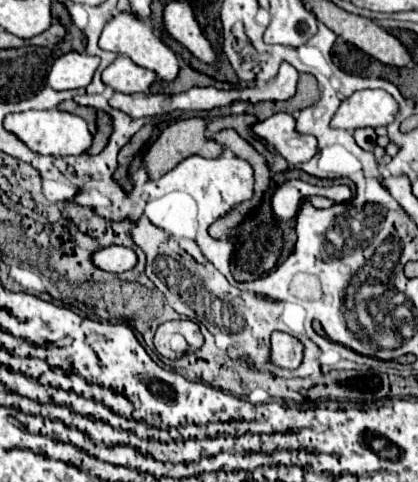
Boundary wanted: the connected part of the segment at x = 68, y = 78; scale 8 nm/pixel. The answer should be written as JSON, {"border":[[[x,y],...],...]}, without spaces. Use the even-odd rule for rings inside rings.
{"border":[[[74,51],[66,53],[54,61],[46,81],[56,91],[86,87],[92,81],[98,63],[100,63],[98,57],[90,57]]]}

